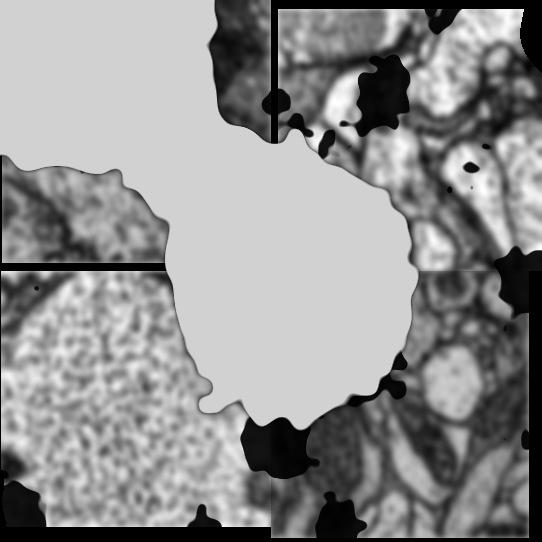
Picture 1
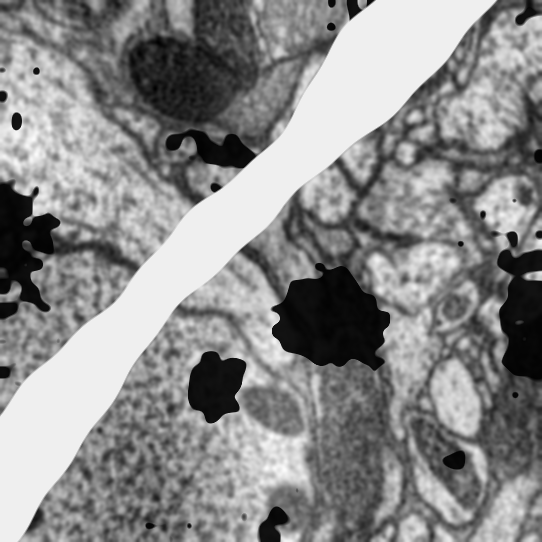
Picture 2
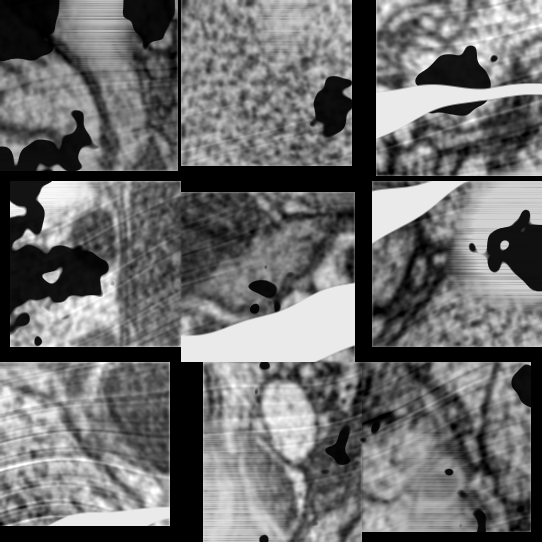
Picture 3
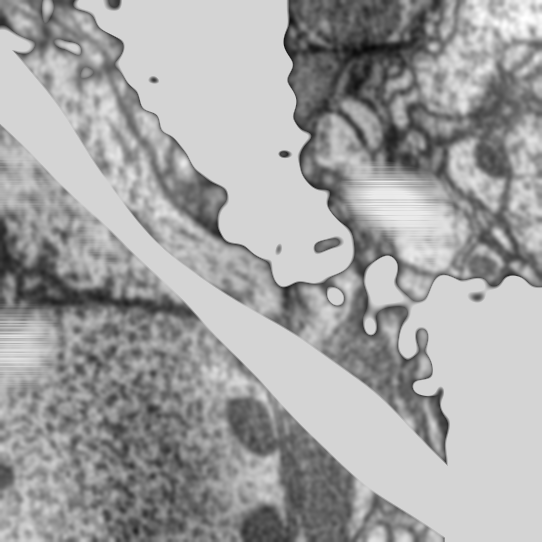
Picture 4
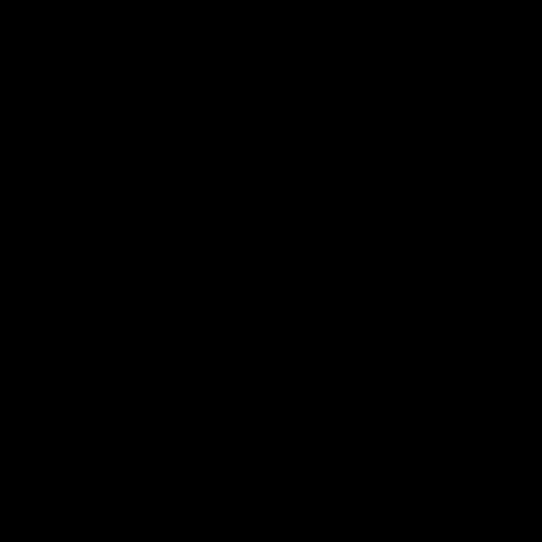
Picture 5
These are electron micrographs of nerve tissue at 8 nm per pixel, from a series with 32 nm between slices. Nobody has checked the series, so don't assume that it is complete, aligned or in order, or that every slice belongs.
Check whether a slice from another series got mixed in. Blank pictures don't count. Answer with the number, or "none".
none

